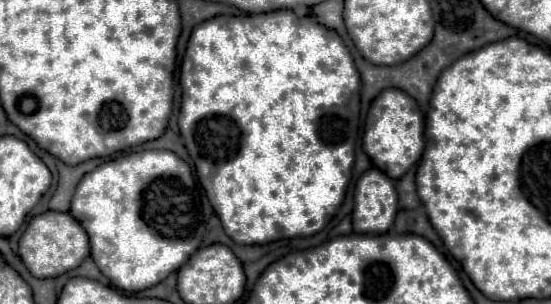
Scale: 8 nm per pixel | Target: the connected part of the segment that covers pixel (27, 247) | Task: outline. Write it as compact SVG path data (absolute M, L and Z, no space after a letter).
M44 212L30 220L18 242L18 254L32 276L36 278L56 278L76 266L90 254L88 234L80 224L66 212Z

